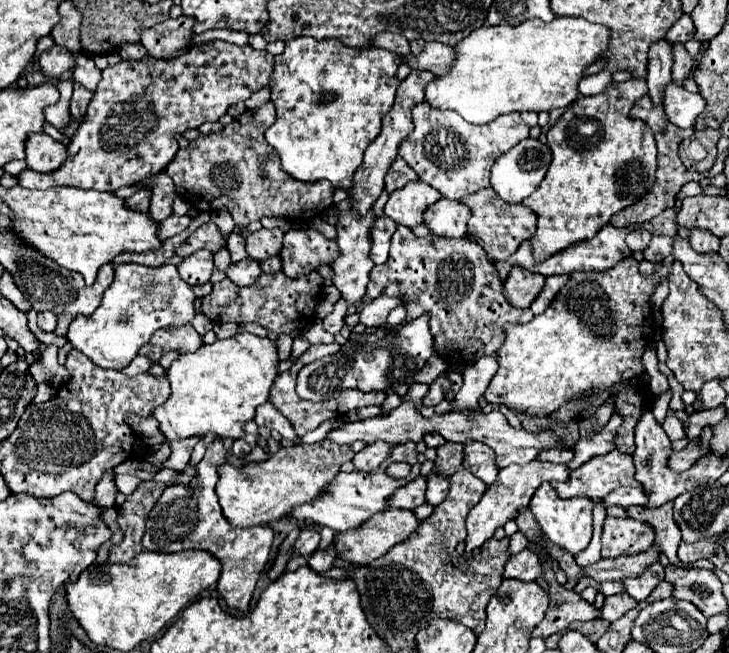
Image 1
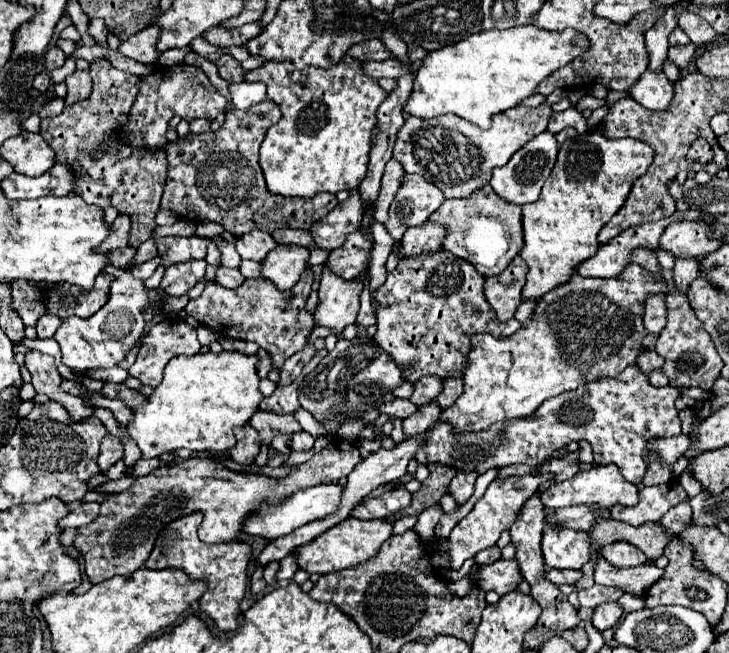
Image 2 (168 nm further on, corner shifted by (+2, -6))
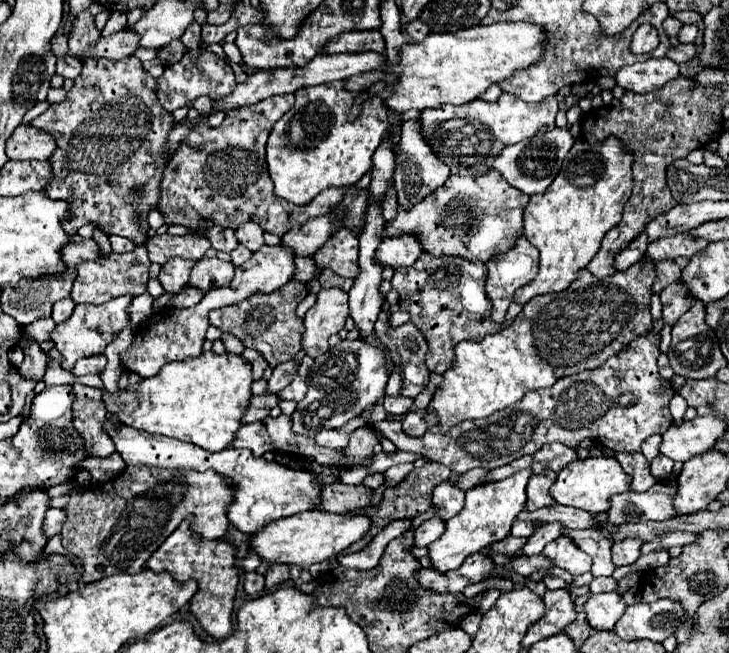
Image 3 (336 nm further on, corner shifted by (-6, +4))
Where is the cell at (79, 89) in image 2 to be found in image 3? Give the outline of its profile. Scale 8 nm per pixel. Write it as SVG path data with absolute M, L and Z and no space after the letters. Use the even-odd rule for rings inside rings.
M89 9L81 11L73 19L73 29L69 33L69 53L73 57L83 59L85 49L89 49L89 45L97 41L97 37L101 37L101 33L95 27L95 17L91 15Z

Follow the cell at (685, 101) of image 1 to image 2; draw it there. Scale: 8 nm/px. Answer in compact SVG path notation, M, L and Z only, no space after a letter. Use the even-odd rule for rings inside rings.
M645 71L645 75L629 89L629 95L651 111L667 111L673 101L673 85L665 73Z

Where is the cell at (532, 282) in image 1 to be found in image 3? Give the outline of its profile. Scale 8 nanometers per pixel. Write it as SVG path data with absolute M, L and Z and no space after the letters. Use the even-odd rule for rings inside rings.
M521 235L509 251L499 253L487 261L487 297L493 303L491 319L495 323L505 321L513 293L537 275L537 261L539 253L525 239L525 235Z

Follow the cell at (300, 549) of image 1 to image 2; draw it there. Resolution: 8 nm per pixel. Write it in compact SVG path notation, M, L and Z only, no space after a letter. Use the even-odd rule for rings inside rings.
M289 553L285 559L281 559L279 561L279 571L277 571L277 581L289 581L293 575L295 575L295 571L297 571L299 567L297 567L297 559L295 559L295 555L293 553Z

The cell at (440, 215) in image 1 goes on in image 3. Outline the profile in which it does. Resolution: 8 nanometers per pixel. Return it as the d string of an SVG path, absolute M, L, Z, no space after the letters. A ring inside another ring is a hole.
M387 237L377 247L377 253L373 255L373 261L381 267L409 267L417 257L421 255L421 245L413 241L413 237Z

